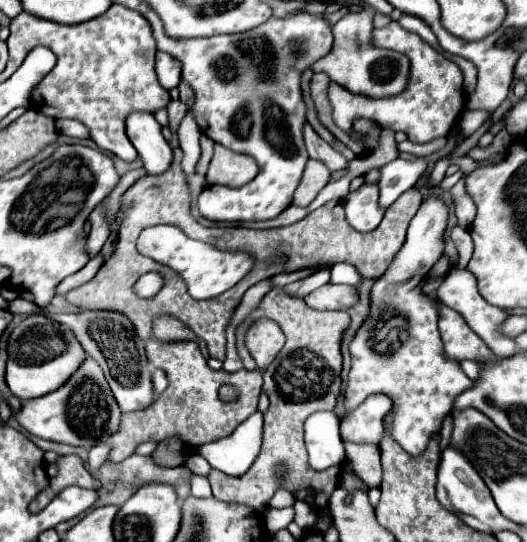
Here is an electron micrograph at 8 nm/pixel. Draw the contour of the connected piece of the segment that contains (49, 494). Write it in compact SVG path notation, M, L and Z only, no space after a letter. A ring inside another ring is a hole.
M77 454L59 456L55 464L57 464L57 470L59 470L57 476L51 478L49 486L43 488L37 494L37 498L29 504L29 512L33 512L33 514L41 512L67 486L81 486L81 488L93 488L93 490L101 488L101 482L87 472L85 462Z

